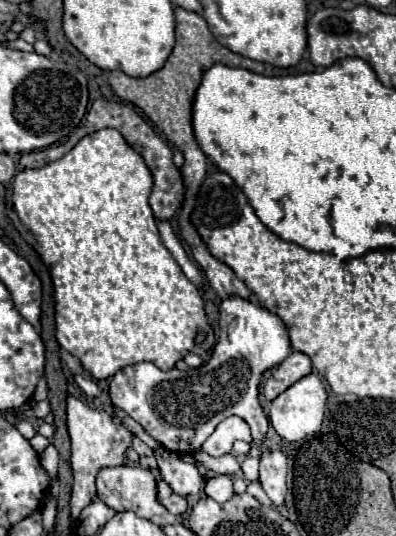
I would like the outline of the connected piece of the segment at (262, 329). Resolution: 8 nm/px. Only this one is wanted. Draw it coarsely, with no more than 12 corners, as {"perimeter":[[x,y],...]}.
{"perimeter":[[240,296],[218,304],[200,368],[150,362],[110,380],[112,404],[170,452],[200,450],[228,416],[258,444],[266,370],[286,324]]}

